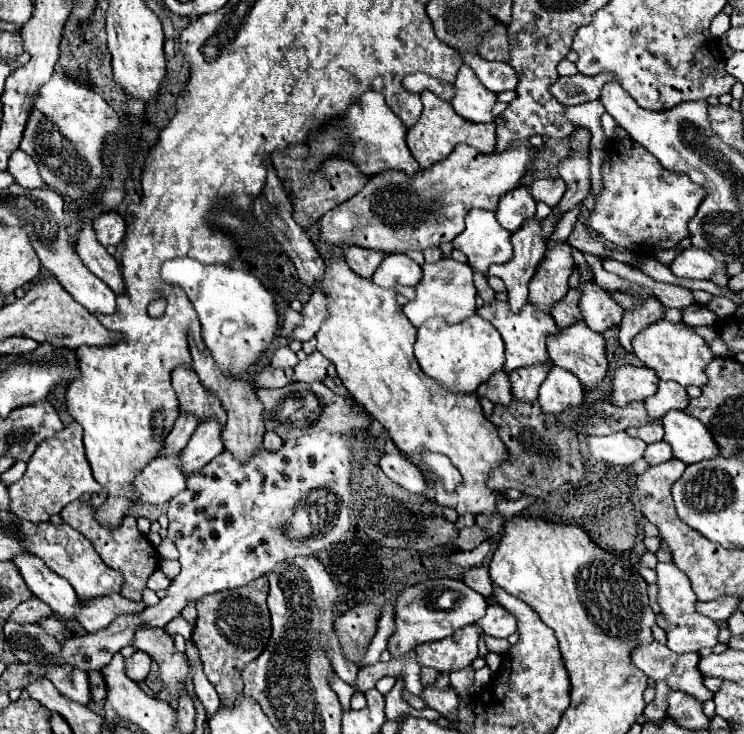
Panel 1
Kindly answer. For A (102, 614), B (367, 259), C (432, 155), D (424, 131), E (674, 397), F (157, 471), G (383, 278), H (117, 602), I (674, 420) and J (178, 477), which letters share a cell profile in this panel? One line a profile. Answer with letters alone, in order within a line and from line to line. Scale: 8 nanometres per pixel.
A H
B
C D
E
F J
G
I

